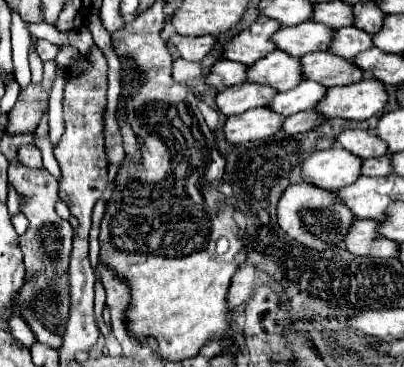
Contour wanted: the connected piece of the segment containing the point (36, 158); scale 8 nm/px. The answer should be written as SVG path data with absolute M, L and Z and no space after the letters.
M27 145L27 147L19 147L19 155L17 161L25 167L43 167L41 163L41 151L35 145Z

